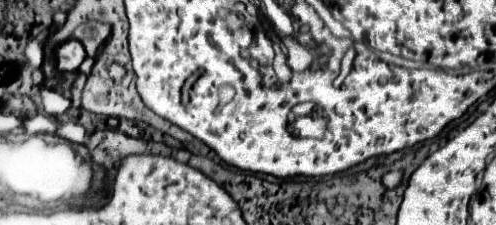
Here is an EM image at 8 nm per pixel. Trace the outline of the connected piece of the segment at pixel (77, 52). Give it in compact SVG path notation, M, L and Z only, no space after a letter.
M74 38L62 42L56 48L56 68L60 72L76 72L84 62L84 58L86 58L84 46Z

